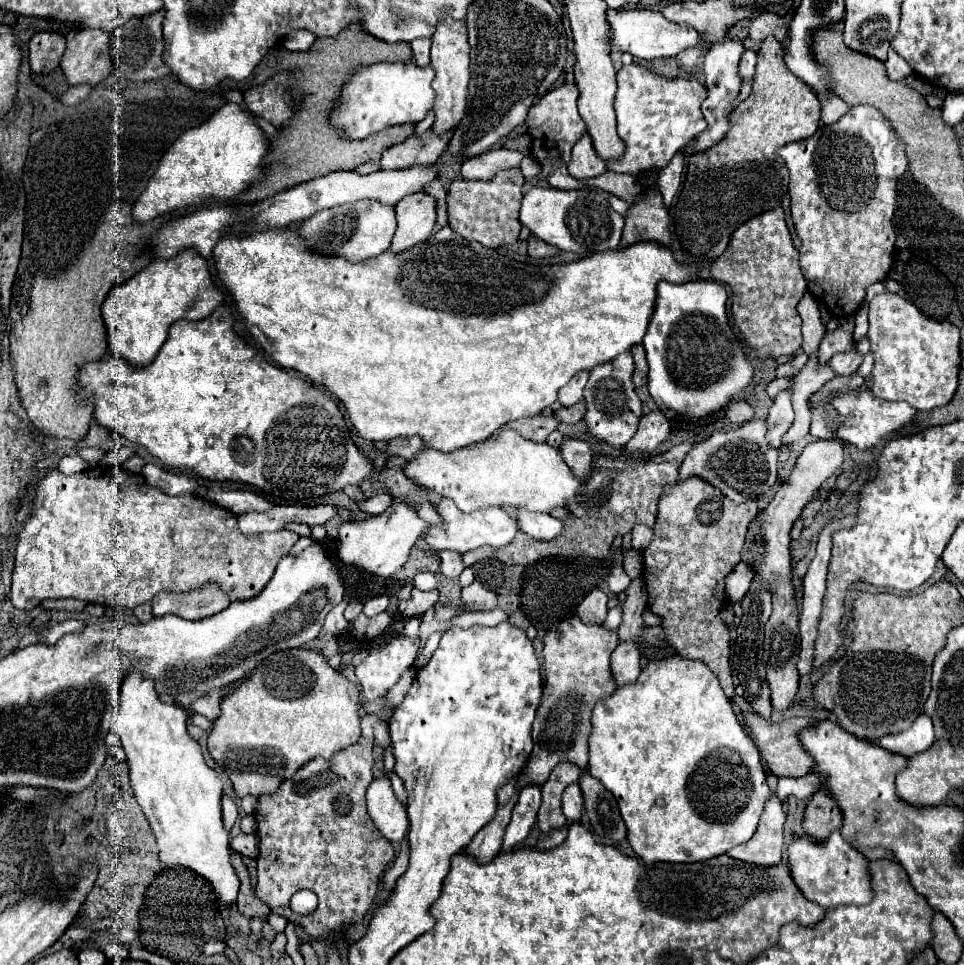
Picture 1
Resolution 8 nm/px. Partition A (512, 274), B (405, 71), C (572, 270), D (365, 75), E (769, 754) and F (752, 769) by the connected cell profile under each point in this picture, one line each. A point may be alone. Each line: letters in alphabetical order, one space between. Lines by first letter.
A C
B D
E
F

